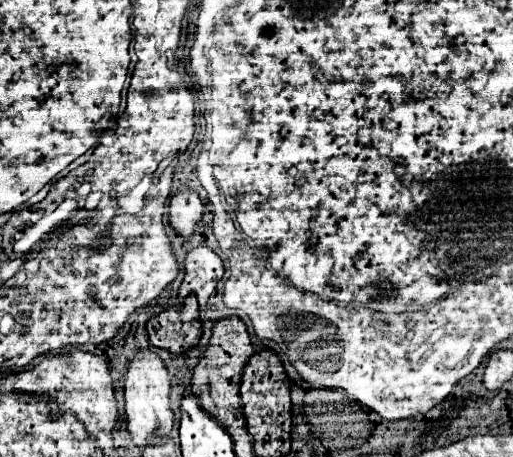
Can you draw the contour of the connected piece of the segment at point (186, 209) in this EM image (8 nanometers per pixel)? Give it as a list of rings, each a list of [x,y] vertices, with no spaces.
[[[182,189],[182,193],[178,193],[178,195],[174,195],[170,199],[170,211],[168,211],[170,225],[184,239],[188,239],[188,237],[192,237],[196,233],[202,215],[204,215],[202,201],[190,189]]]

